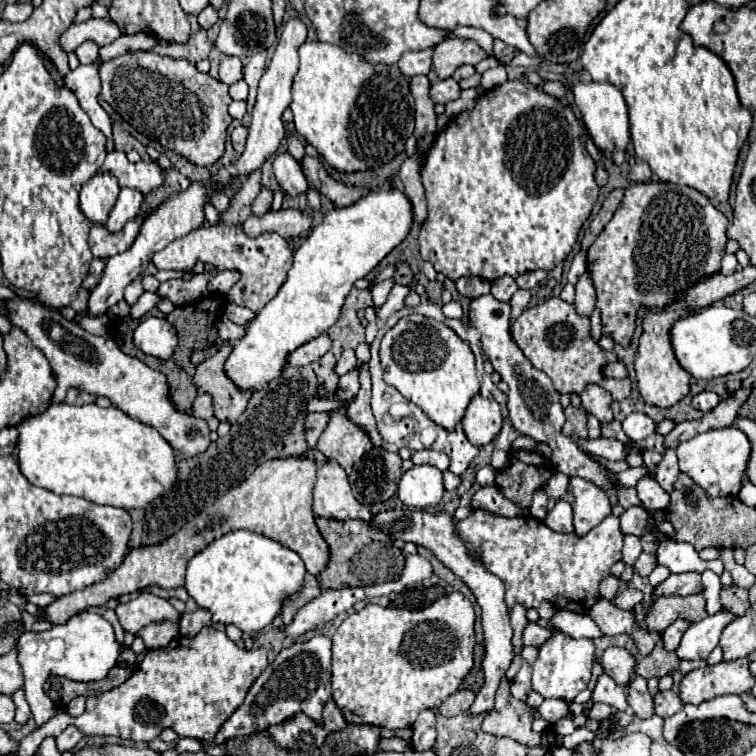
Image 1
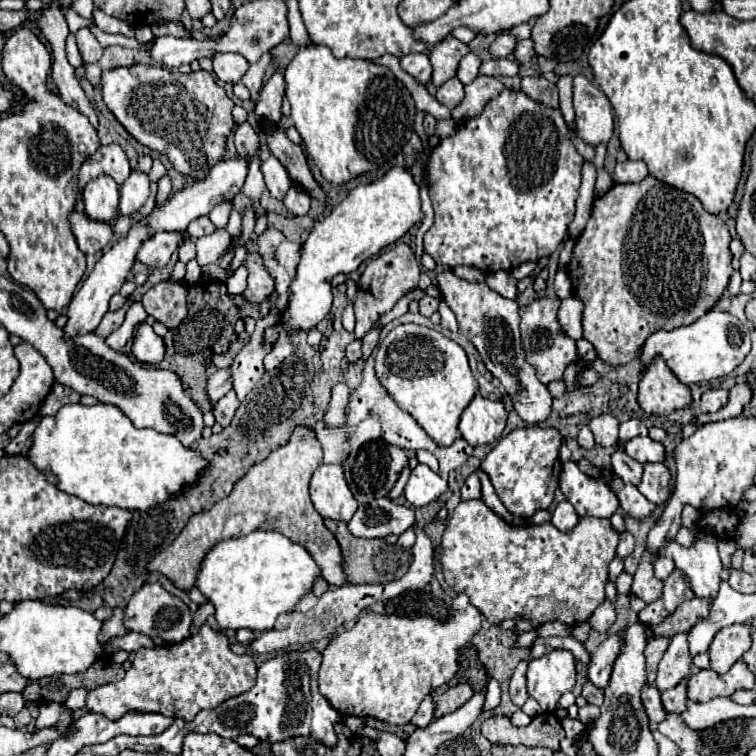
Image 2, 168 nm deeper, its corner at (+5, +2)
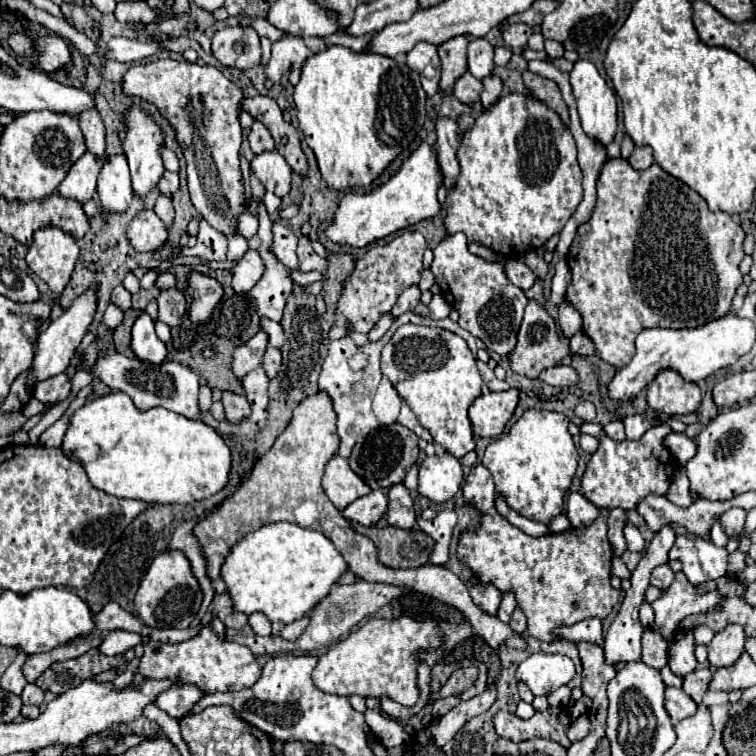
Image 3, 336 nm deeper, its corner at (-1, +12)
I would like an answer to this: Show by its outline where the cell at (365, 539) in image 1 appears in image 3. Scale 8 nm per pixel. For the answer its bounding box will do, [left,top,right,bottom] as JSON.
[352,524,434,568]

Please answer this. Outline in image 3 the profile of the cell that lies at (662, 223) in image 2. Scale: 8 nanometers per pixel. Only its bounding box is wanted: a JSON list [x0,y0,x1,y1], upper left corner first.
[566,158,744,368]

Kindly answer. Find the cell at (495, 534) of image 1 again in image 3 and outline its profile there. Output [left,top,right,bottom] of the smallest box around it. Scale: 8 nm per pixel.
[458,464,620,642]

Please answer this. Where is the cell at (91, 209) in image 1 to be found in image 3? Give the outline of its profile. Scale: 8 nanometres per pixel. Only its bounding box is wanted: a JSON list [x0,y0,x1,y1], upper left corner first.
[98,154,134,212]

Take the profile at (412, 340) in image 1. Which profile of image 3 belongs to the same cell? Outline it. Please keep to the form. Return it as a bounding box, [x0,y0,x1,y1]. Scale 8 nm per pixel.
[382,326,484,458]

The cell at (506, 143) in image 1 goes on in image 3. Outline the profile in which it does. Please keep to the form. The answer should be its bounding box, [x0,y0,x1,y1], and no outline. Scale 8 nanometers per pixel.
[444,94,582,258]

